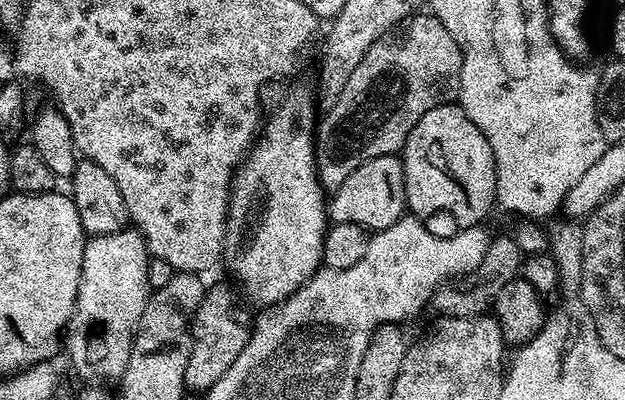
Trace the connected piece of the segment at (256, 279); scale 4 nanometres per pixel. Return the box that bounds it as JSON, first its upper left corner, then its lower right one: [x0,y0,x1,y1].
[222,107,330,309]

